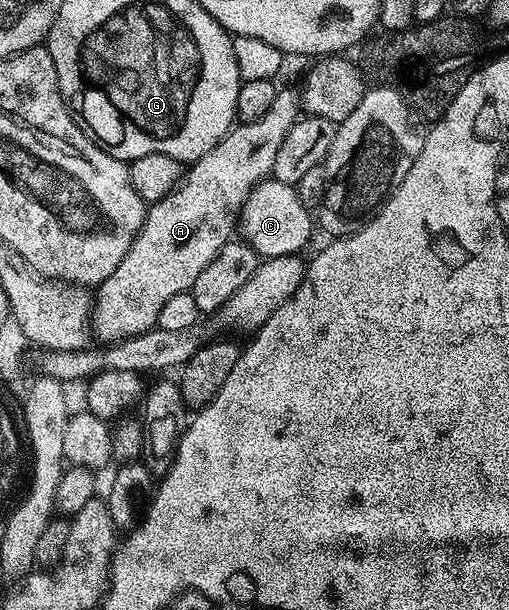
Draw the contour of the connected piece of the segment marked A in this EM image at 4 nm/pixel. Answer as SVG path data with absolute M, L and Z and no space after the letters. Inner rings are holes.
M279 89L272 108L268 108L260 120L242 122L231 128L210 151L192 163L185 171L184 180L172 193L147 209L132 248L128 248L124 260L120 260L116 272L112 272L112 276L108 276L108 280L97 287L96 299L92 304L92 330L97 337L99 334L107 340L121 340L157 327L160 308L164 308L164 303L172 300L172 296L189 292L192 284L196 284L196 276L200 276L200 272L212 264L216 252L220 252L220 248L224 248L224 244L235 237L243 204L259 182L271 177L276 152L299 117L299 91Z

